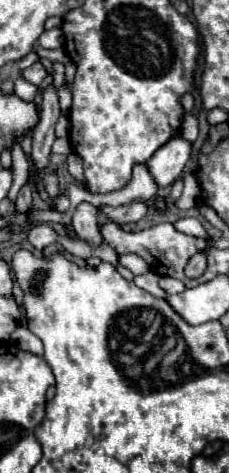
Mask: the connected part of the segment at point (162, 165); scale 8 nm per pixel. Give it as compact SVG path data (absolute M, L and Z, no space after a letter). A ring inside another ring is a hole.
M177 135L155 151L155 155L147 161L147 169L159 187L167 187L179 179L189 157L191 157L191 143L185 141L181 135Z

